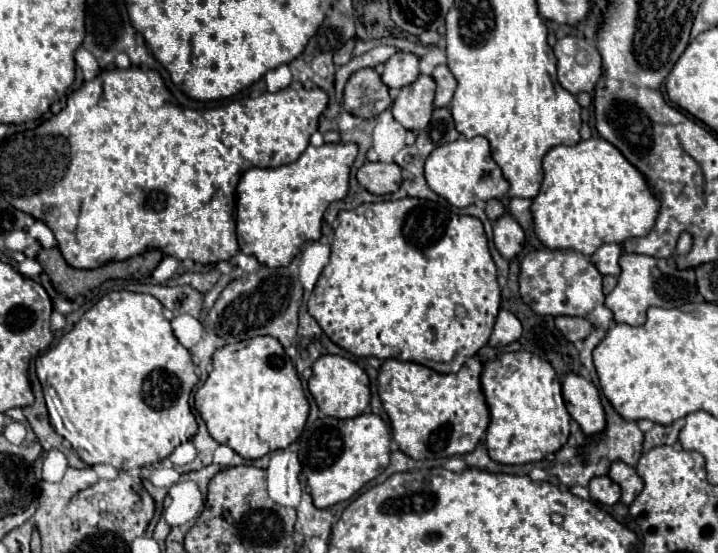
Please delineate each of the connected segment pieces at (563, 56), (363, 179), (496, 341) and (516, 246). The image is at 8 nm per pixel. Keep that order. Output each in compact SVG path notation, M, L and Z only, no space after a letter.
M566 36L556 42L558 82L572 94L592 92L600 74L602 60L594 44L582 36Z
M366 162L358 172L356 178L360 186L364 186L370 194L392 194L400 188L402 170L398 164L384 164L384 162Z
M500 310L488 344L494 348L502 348L502 346L508 346L510 342L516 342L520 334L522 334L522 324L518 322L518 318L508 310Z
M504 214L494 222L494 244L506 260L512 260L522 250L524 230L510 214Z

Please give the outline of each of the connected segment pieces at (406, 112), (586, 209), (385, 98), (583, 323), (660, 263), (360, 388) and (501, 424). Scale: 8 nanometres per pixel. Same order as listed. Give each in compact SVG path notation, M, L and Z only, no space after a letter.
M420 74L414 84L404 86L392 106L396 122L400 122L406 130L422 132L434 110L434 88L436 82L426 74Z
M604 138L580 140L574 146L556 146L544 156L544 182L538 196L532 200L532 220L536 238L552 250L576 250L594 254L606 242L622 244L628 238L646 236L658 216L658 200L648 188L642 174L620 154L616 146Z
M362 68L350 76L344 88L344 110L358 118L376 118L392 104L388 88L374 68Z
M560 316L556 318L556 326L568 342L584 340L592 332L592 324L586 318L578 318L578 316Z
M622 254L620 276L616 288L606 296L604 306L612 310L614 322L628 326L642 326L646 322L646 310L650 306L678 308L688 302L698 302L700 294L696 290L694 270L678 270L674 258L652 258L642 254Z
M322 356L312 366L312 378L308 380L308 390L314 396L318 408L332 418L356 418L370 404L370 388L366 372L352 360L344 356Z
M504 352L496 360L484 362L480 374L482 392L490 410L486 448L500 464L538 462L544 454L560 450L570 434L570 414L564 406L560 380L550 362L532 352Z

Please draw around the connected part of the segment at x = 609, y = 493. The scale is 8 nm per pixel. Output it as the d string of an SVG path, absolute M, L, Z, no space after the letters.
M608 476L594 478L590 482L588 490L590 490L590 498L594 502L600 502L600 504L606 504L606 506L612 506L620 500L620 486Z

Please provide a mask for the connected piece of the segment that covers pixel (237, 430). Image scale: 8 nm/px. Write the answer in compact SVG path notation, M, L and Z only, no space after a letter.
M258 336L252 340L242 340L238 344L224 346L214 352L214 370L208 380L196 390L194 406L200 412L210 436L218 444L230 446L236 454L246 460L258 460L268 452L290 446L304 430L308 418L308 400L302 390L302 382L296 374L292 360L286 356L282 344L270 336Z

